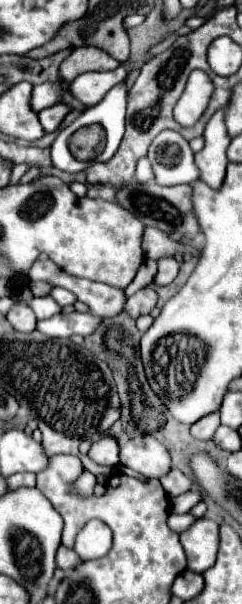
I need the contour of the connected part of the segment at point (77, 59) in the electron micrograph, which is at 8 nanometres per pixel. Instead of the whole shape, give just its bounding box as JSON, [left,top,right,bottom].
[60,46,120,84]

